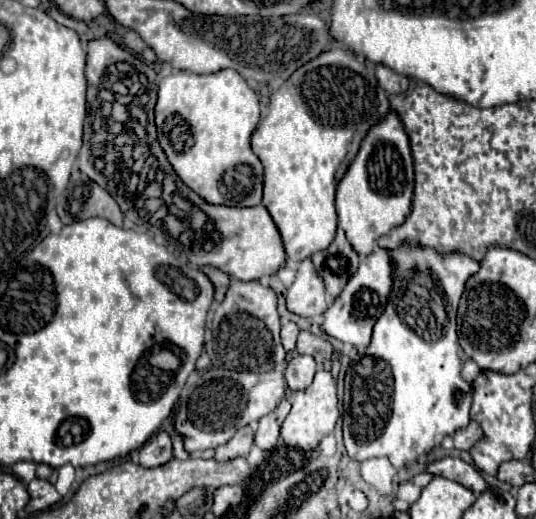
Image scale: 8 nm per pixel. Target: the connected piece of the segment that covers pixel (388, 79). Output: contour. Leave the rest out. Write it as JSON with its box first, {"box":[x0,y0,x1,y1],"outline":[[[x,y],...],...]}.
{"box":[375,66,409,94],"outline":[[[377,66],[375,68],[375,78],[379,80],[381,88],[389,94],[403,94],[409,86],[409,80],[397,72],[393,72],[391,68],[387,66]]]}

